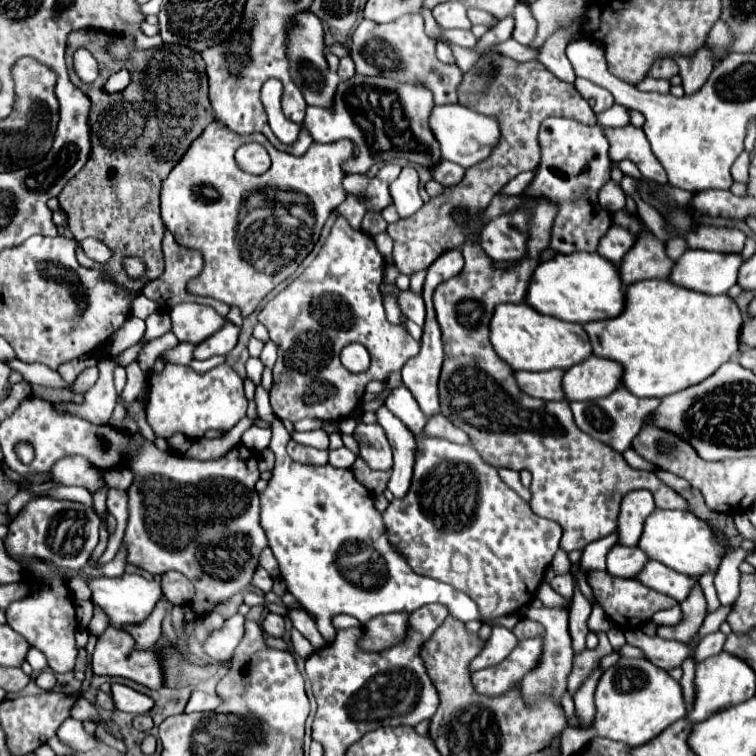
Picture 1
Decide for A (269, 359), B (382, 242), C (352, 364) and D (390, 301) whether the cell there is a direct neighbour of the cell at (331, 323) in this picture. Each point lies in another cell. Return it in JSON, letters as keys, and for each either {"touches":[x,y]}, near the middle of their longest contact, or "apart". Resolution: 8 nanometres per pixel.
{"A":{"touches":[276,352]},"B":{"touches":[378,248]},"C":{"touches":[349,369]},"D":{"touches":[385,312]}}

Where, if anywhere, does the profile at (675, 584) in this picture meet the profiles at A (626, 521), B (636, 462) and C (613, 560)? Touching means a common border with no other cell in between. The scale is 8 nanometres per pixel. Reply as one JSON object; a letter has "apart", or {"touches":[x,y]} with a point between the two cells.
{"A":"apart","B":"apart","C":{"touches":[642,570]}}

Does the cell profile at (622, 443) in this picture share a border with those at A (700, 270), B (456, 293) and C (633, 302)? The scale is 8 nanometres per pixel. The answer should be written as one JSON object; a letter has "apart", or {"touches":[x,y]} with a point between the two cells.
{"A":"apart","B":{"touches":[590,435]},"C":{"touches":[637,395]}}

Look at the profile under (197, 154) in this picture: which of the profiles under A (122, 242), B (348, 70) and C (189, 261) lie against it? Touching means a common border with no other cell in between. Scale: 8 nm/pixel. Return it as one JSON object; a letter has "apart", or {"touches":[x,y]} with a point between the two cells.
{"A":{"touches":[170,172]},"B":"apart","C":{"touches":[199,273]}}

